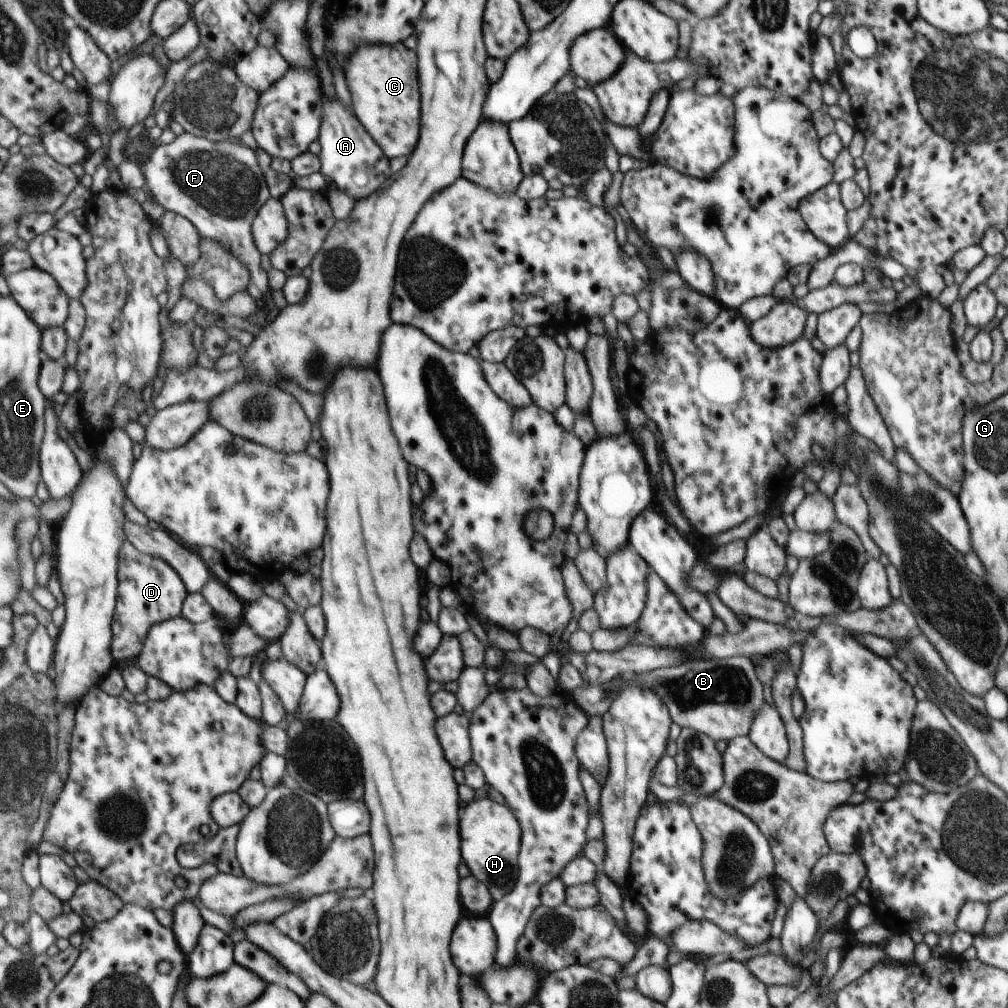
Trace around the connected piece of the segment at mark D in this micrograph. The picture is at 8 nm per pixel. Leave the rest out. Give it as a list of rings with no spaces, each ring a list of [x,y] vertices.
[[[130,541],[124,546],[124,558],[120,558],[120,606],[115,608],[116,622],[112,622],[112,654],[122,665],[134,662],[143,652],[152,626],[183,613],[186,588],[182,579],[166,560],[140,552]]]

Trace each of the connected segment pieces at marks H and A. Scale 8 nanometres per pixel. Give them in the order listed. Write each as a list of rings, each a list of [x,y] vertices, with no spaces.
[[[490,797],[469,801],[460,814],[460,840],[462,840],[462,860],[470,874],[478,878],[490,891],[494,901],[504,898],[514,890],[519,875],[518,857],[520,853],[521,828],[515,814],[504,803]]]
[[[322,95],[322,122],[320,122],[320,132],[318,132],[318,142],[320,144],[320,173],[326,178],[332,178],[332,183],[338,189],[346,192],[355,202],[368,198],[380,190],[380,186],[388,180],[390,176],[390,166],[388,160],[384,160],[382,150],[366,128],[356,120],[356,115],[348,106],[344,106],[340,99],[328,98]]]

